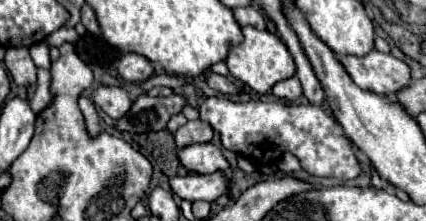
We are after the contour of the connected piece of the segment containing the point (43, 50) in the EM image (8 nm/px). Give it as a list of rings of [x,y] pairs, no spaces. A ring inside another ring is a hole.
[[[41,42],[41,44],[31,46],[29,50],[31,50],[33,62],[35,62],[39,68],[47,68],[47,46]]]

